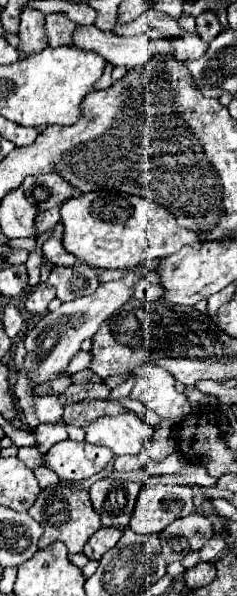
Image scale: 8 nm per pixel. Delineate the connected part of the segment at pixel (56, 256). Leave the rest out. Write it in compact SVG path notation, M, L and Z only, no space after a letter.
M56 225L52 237L44 243L44 255L46 255L46 259L48 259L50 263L54 263L54 265L72 267L78 259L64 249L62 237L64 237L64 227L62 227L62 225Z

